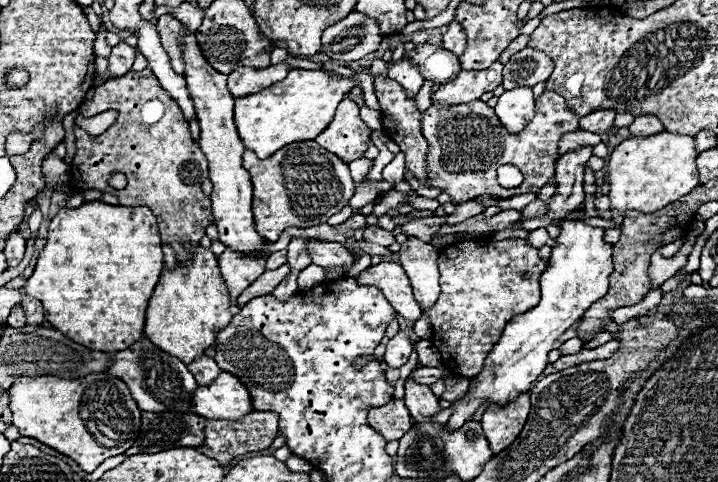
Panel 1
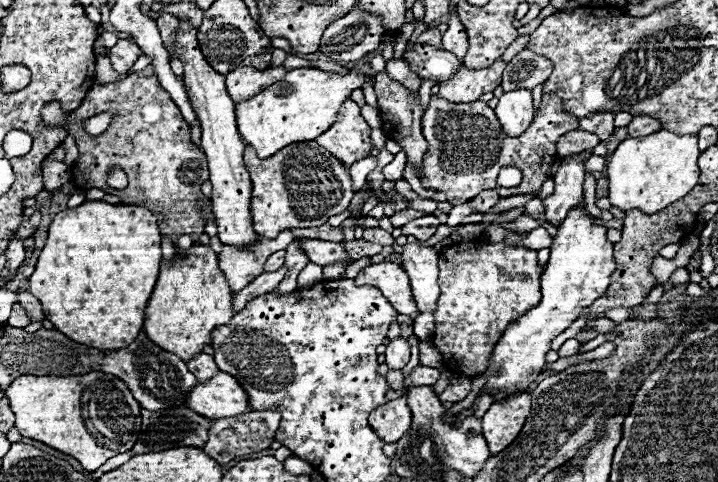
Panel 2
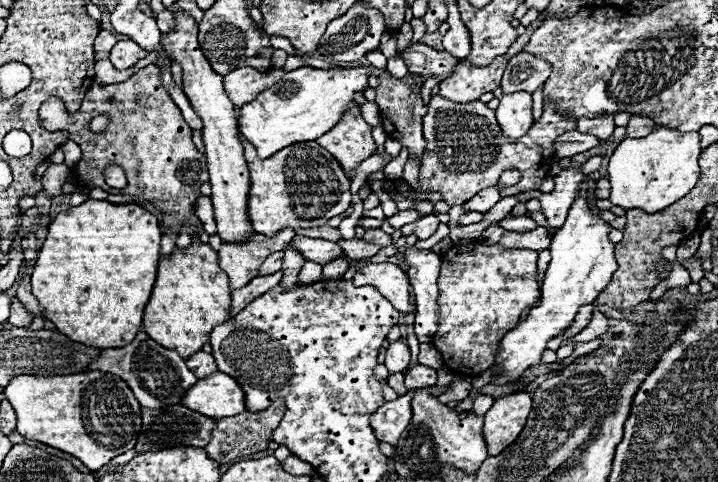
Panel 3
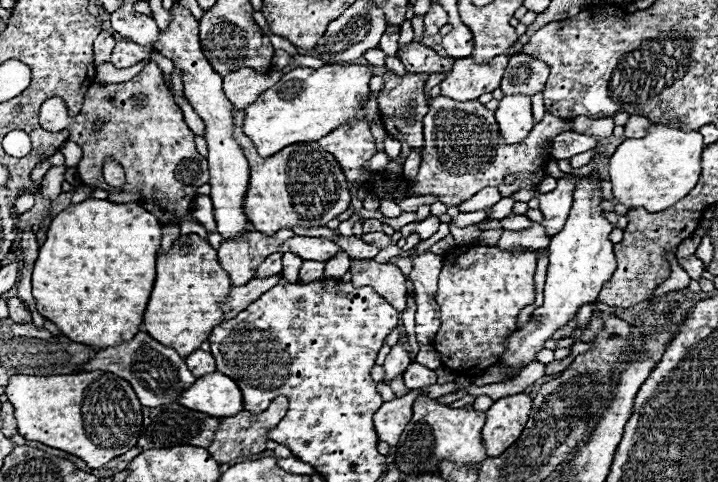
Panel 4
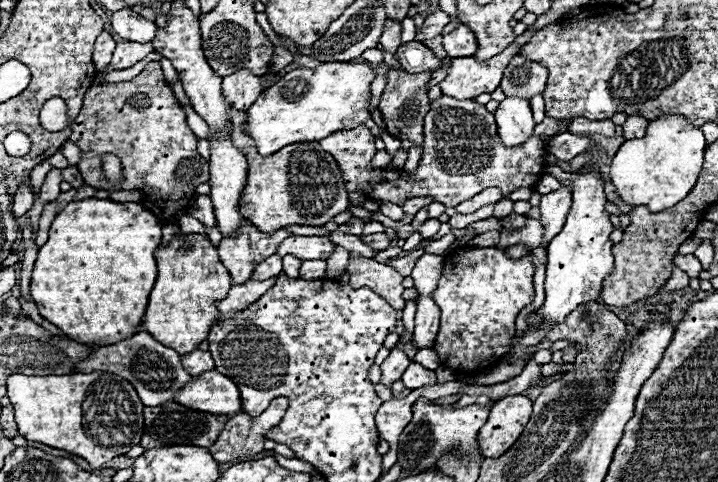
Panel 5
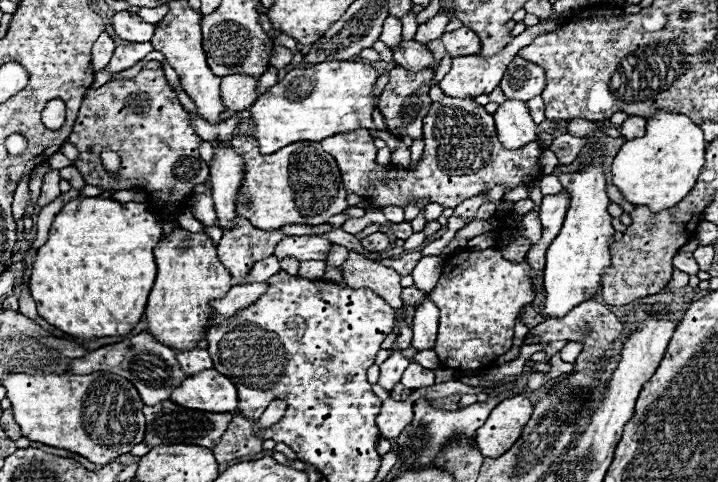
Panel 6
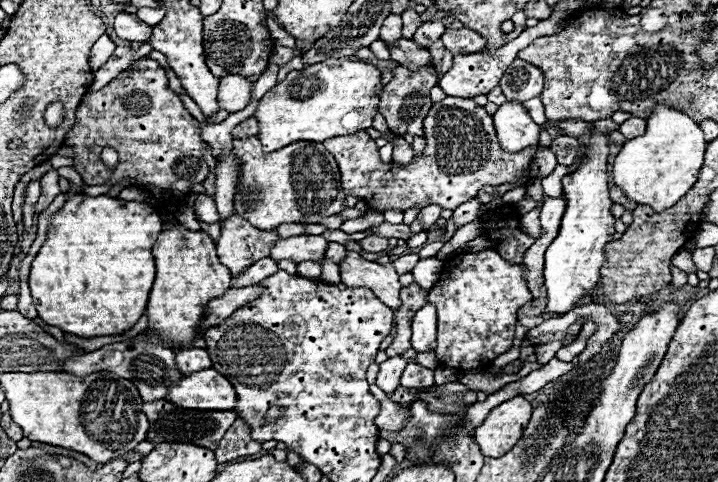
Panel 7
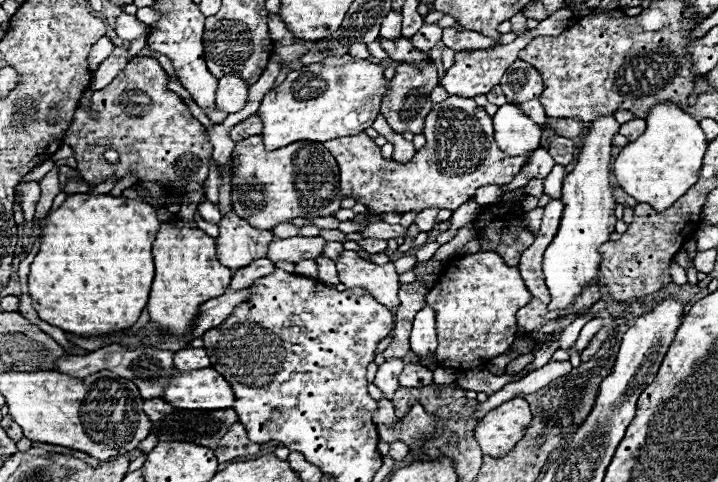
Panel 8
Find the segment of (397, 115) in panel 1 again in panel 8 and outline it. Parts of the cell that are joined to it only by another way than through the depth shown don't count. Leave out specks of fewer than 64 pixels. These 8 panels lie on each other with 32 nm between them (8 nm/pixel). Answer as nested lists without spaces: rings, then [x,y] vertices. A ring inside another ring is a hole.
[[[434,62],[428,64],[402,64],[396,68],[396,76],[392,78],[392,86],[388,94],[382,100],[382,116],[388,120],[388,126],[396,132],[412,132],[412,134],[422,134],[424,130],[424,118],[432,110],[432,100],[430,94],[438,86],[438,74]]]

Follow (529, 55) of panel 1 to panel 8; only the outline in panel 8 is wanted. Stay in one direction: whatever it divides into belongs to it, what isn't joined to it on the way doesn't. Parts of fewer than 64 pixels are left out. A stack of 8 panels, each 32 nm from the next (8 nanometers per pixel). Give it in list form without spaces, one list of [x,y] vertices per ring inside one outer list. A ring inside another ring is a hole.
[[[516,60],[506,72],[500,82],[506,100],[510,104],[522,104],[528,100],[540,98],[542,92],[542,78],[530,64]]]

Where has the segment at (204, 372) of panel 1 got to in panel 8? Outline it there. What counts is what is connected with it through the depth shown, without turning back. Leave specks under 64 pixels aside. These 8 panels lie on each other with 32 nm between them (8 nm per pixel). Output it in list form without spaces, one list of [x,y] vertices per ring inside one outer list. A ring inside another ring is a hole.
[[[184,348],[174,354],[174,364],[180,372],[188,372],[188,370],[208,368],[210,360],[208,360],[204,348]]]

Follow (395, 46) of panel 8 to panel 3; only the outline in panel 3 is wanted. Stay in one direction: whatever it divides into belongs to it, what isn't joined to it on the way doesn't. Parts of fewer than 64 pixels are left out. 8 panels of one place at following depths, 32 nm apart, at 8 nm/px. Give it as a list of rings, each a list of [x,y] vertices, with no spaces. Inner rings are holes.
[[[410,44],[402,54],[400,58],[404,60],[404,64],[408,66],[408,70],[412,74],[422,74],[424,78],[430,78],[430,76],[440,76],[442,80],[448,78],[452,72],[454,72],[454,66],[456,66],[456,58],[446,54],[446,52],[438,52],[426,44]]]

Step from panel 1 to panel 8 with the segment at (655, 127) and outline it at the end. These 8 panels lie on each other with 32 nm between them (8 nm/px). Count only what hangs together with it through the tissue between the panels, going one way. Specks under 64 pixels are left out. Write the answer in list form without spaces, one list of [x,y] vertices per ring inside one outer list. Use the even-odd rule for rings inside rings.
[[[640,118],[630,120],[630,122],[626,122],[626,124],[622,124],[622,126],[620,126],[620,134],[622,134],[622,136],[626,136],[630,142],[632,142],[632,140],[636,140],[638,136],[642,136],[642,134],[644,134],[644,130],[646,130],[646,122],[644,122],[644,120],[640,120]]]

